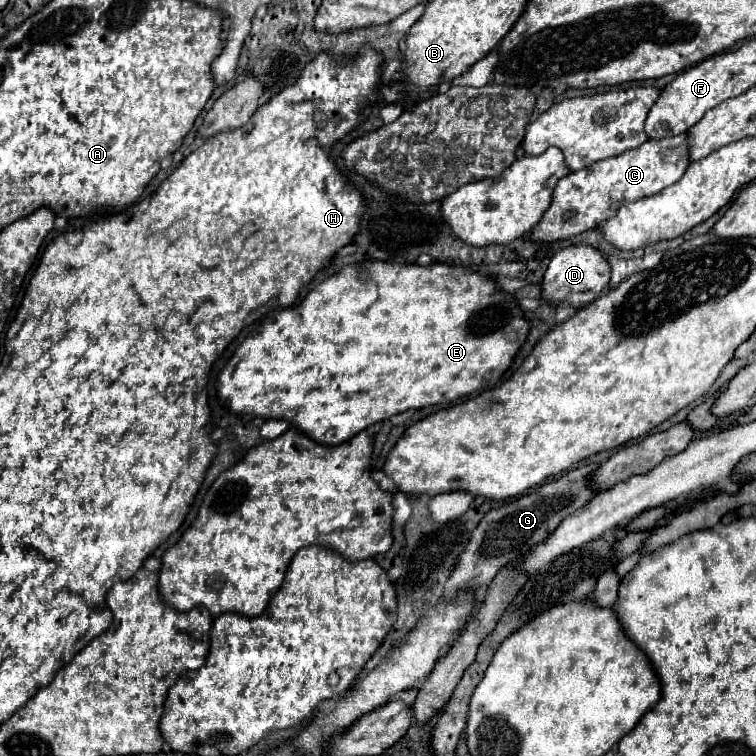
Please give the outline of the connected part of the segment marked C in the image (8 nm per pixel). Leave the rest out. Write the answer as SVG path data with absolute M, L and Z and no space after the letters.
M686 135L666 137L658 141L646 141L644 145L626 151L622 155L602 159L588 169L568 173L556 183L552 203L542 215L540 223L530 231L532 241L560 241L580 235L588 229L602 225L606 219L614 217L618 209L626 203L650 197L676 183L688 167Z

